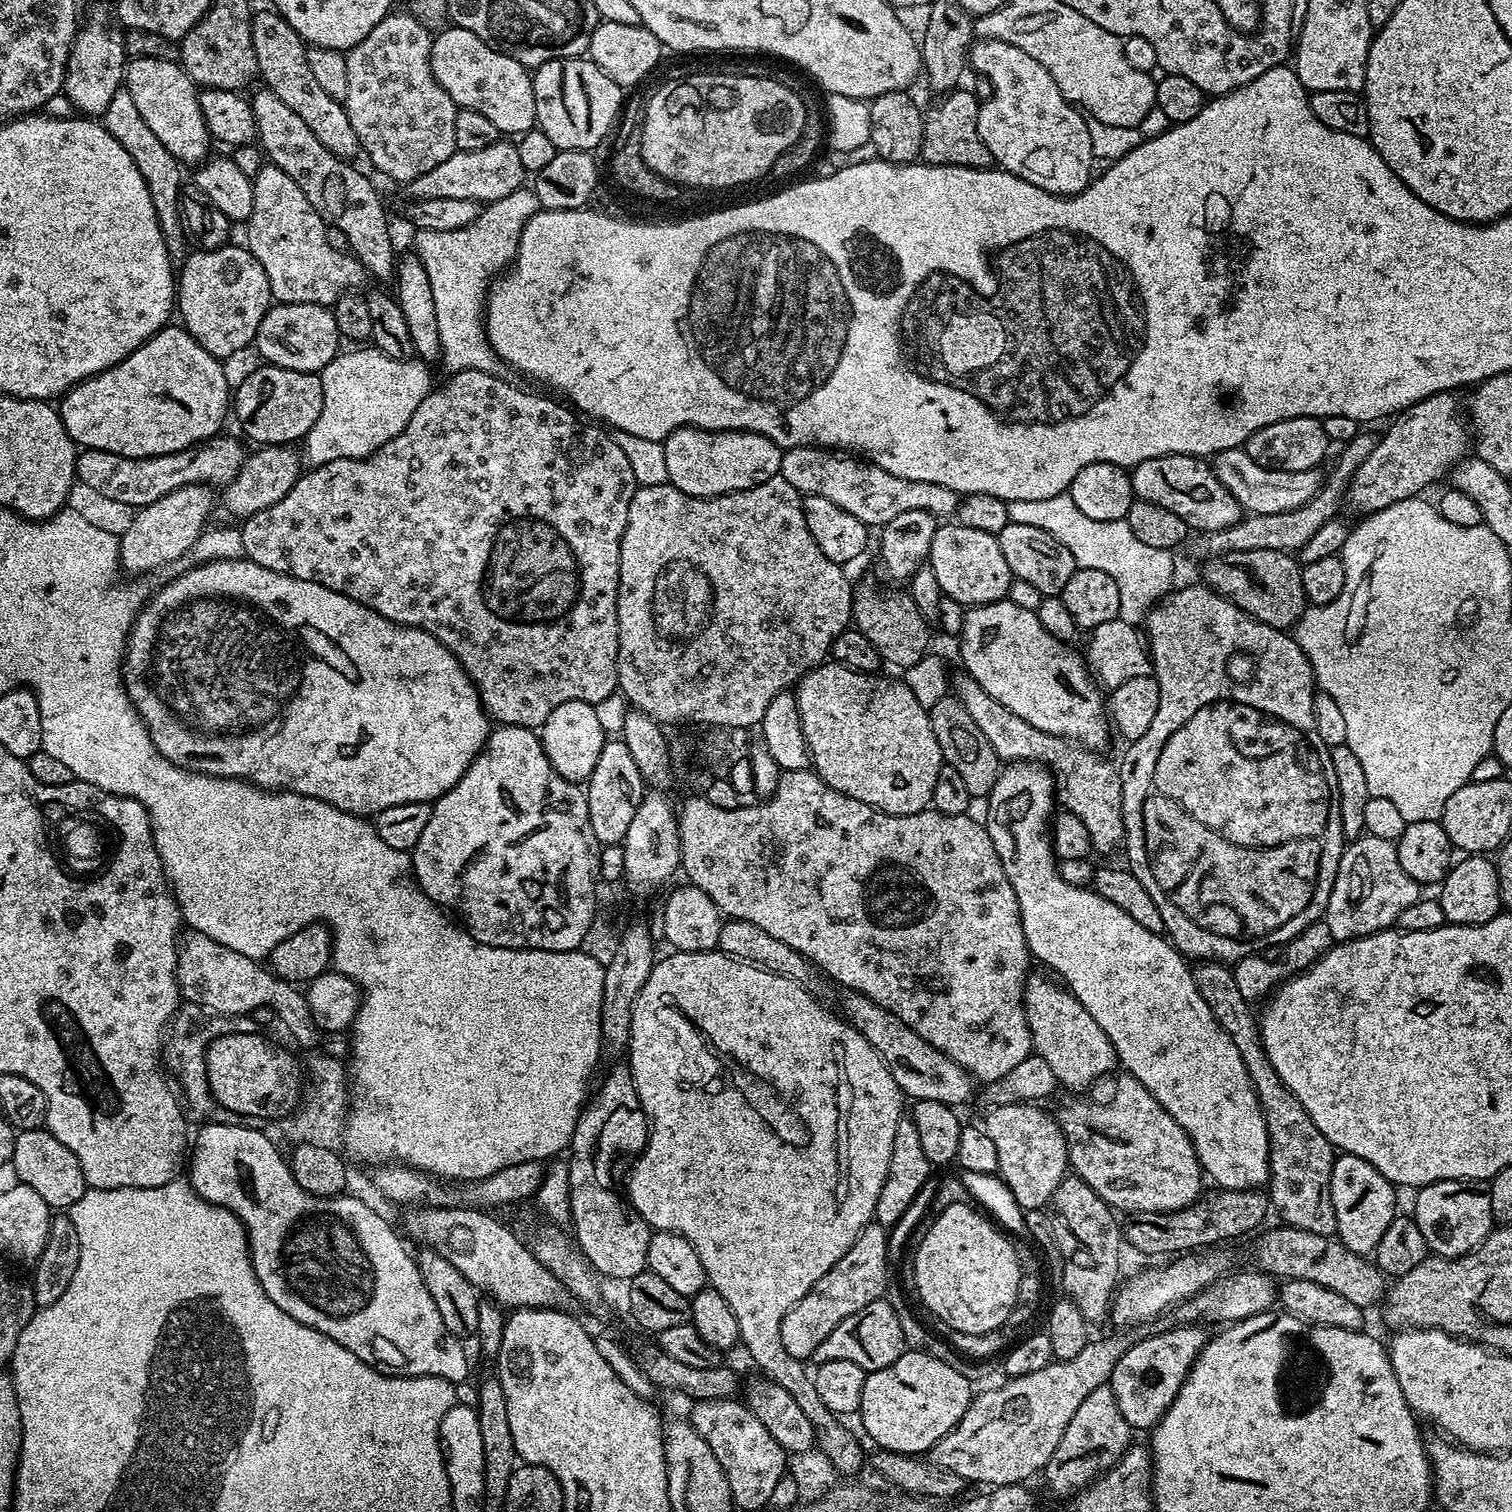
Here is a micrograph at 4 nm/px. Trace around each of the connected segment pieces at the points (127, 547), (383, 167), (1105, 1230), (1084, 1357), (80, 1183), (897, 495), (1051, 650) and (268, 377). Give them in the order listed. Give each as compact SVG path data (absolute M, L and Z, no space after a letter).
M187 484L170 490L158 502L147 504L135 513L120 541L120 563L127 572L144 572L147 568L156 568L168 564L179 556L187 557L196 546L196 539L205 529L204 522L212 510L212 492L209 485Z
M393 11L382 18L358 46L349 48L346 53L346 98L342 103L363 155L368 155L369 162L378 171L404 182L426 174L426 170L434 170L438 162L446 162L458 150L454 138L454 118L458 109L430 70L433 33L428 32L424 24L427 23L415 15Z
M1065 1175L1050 1201L1052 1233L1063 1256L1064 1292L1078 1306L1089 1326L1096 1326L1110 1316L1110 1305L1120 1276L1122 1228L1116 1224L1117 1213L1081 1176Z
M1141 1322L1127 1330L1121 1331L1120 1336L1104 1336L1101 1340L1096 1340L1096 1338L1089 1339L1088 1344L1082 1350L1082 1354L1078 1354L1078 1358L1070 1358L1069 1360L1062 1360L1059 1362L1053 1362L1047 1364L1042 1370L1036 1370L1034 1374L1026 1374L1025 1376L1014 1376L1005 1379L1003 1382L1005 1384L1000 1384L997 1388L992 1388L989 1392L977 1391L973 1395L972 1401L968 1404L968 1409L966 1414L962 1414L962 1418L958 1422L958 1426L954 1426L945 1436L940 1439L939 1442L932 1447L930 1453L930 1460L935 1467L941 1468L943 1472L953 1472L958 1474L961 1481L968 1482L968 1480L973 1480L976 1484L988 1484L984 1486L999 1486L1002 1484L1024 1484L1028 1482L1028 1479L1032 1475L1043 1473L1044 1467L1050 1462L1050 1454L1054 1454L1054 1449L1058 1447L1058 1441L1061 1440L1063 1432L1066 1430L1067 1424L1070 1422L1070 1418L1074 1418L1074 1413L1078 1410L1078 1406L1082 1406L1083 1400L1092 1393L1094 1390L1105 1387L1111 1381L1112 1371L1114 1366L1118 1362L1118 1358L1122 1358L1122 1354L1126 1354L1126 1350L1130 1350L1132 1344L1138 1343L1140 1340L1146 1339L1147 1336L1151 1336L1154 1331L1153 1325L1148 1322Z
M35 1128L25 1132L17 1131L10 1168L11 1171L16 1171L15 1179L19 1183L30 1186L30 1190L38 1193L42 1197L42 1202L46 1202L53 1210L71 1210L74 1202L78 1202L78 1198L82 1198L82 1194L86 1191L84 1171L74 1150L66 1150L66 1146L62 1146L62 1142L58 1142L58 1138L54 1138L53 1133L44 1128Z
M819 446L787 449L778 475L786 478L786 482L790 482L790 486L800 493L826 498L834 502L834 506L842 506L846 514L854 514L854 518L869 526L888 524L898 518L898 514L906 514L906 510L926 510L931 516L948 518L957 511L962 501L961 493L946 486L907 480L855 455L841 454Z
M1002 599L993 604L972 606L964 613L964 628L958 637L960 656L964 659L967 675L973 676L1006 710L1018 714L1038 730L1046 734L1061 736L1085 750L1104 750L1110 736L1110 720L1106 715L1106 700L1101 689L1090 679L1085 657L1072 649L1071 643L1054 638L1042 630L1042 622L1038 622L1035 612L1022 610L1022 606L1014 606L1014 602Z
M265 363L264 368L256 368L240 385L234 388L234 416L240 428L253 440L253 445L287 444L301 441L308 431L318 422L318 414L322 414L322 382L315 372L299 372L286 370L273 364Z

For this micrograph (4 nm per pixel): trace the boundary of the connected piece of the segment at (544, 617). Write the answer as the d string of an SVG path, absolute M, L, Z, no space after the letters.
M462 370L453 372L447 377L449 380L444 385L433 387L432 391L418 402L418 408L414 414L410 414L410 420L406 422L394 438L390 438L380 448L375 448L368 456L358 458L338 458L332 462L315 465L312 472L305 471L294 482L294 486L274 506L266 506L266 510L258 510L258 514L247 517L243 521L244 529L239 529L239 536L242 538L244 556L252 560L258 566L266 566L266 570L274 570L278 574L286 574L294 578L302 578L306 582L318 582L338 594L346 594L351 600L357 600L362 606L382 614L387 620L394 621L395 624L408 624L412 628L421 628L430 633L434 638L443 640L444 644L456 655L456 661L461 664L472 683L479 689L480 702L484 705L485 712L493 721L505 724L519 724L522 728L535 729L543 724L544 719L552 713L562 702L586 702L593 706L609 699L617 691L616 682L616 654L618 652L618 614L616 613L616 587L618 586L618 562L620 561L620 539L626 530L626 514L630 506L630 498L638 487L634 470L630 470L630 462L626 459L626 454L622 454L622 449L616 445L615 439L611 435L607 436L603 432L603 427L595 428L592 424L583 424L577 413L571 407L563 408L556 400L551 400L548 396L535 396L532 392L523 392L520 388L515 388L512 384L507 384L504 380L499 380L492 372L482 370Z

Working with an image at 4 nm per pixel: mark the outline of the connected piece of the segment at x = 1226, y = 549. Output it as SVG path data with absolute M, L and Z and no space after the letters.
M1364 430L1357 431L1355 438L1339 449L1340 457L1336 460L1336 469L1327 473L1326 483L1316 492L1310 502L1298 506L1289 512L1282 514L1266 514L1265 516L1245 515L1234 526L1226 530L1210 532L1199 537L1200 548L1204 554L1227 554L1241 552L1242 550L1278 550L1289 554L1295 553L1317 532L1328 520L1337 515L1336 507L1341 506L1346 496L1346 489L1351 482L1352 476L1358 470L1362 462L1366 461L1370 452L1374 450L1377 437L1371 436Z

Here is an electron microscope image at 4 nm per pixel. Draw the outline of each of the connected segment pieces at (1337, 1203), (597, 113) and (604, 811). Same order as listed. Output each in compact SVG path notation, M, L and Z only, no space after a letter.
M1347 1154L1337 1155L1336 1161L1332 1163L1332 1173L1330 1174L1330 1198L1334 1206L1334 1218L1336 1219L1336 1236L1341 1244L1359 1256L1368 1256L1375 1253L1378 1242L1382 1242L1382 1234L1386 1234L1386 1226L1396 1219L1398 1209L1396 1209L1397 1189L1383 1176L1370 1162L1366 1162L1357 1156Z
M561 58L541 64L532 72L538 127L561 152L596 150L612 128L626 96L591 58Z
M605 739L602 754L598 754L598 762L586 781L590 830L594 832L597 845L616 846L623 841L634 811L634 800L631 800L628 795L636 784L636 776L638 777L636 758L630 754L623 739Z

